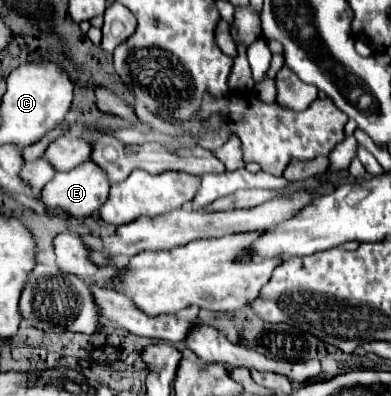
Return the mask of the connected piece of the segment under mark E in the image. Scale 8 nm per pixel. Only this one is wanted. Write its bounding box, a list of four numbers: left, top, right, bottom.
[38,161,108,219]

